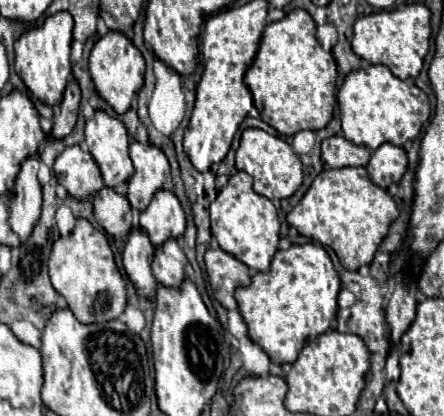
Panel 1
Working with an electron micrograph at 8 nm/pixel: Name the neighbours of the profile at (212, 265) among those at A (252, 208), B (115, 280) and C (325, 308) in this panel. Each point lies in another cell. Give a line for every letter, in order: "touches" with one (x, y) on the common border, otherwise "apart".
A: touches (234, 257)
B: apart
C: touches (237, 287)

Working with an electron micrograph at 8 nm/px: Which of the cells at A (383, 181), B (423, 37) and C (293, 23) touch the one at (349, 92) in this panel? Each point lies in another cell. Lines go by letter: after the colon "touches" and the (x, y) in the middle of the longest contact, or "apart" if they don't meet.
A: touches (389, 143)
B: touches (390, 71)
C: touches (336, 98)

